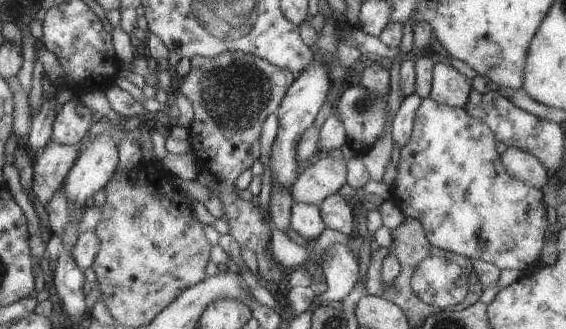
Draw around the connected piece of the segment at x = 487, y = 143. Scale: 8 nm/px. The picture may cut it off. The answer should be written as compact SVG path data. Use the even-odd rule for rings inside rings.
M429 97L420 99L419 106L415 110L411 136L409 136L409 140L407 140L405 146L399 148L399 164L397 164L395 180L390 185L391 195L389 199L395 202L395 206L397 206L398 210L401 210L405 217L414 218L421 223L425 238L427 238L430 245L436 247L438 250L449 251L450 253L463 255L474 260L483 260L493 264L493 266L497 266L499 271L505 268L512 268L525 272L527 266L533 266L541 257L541 248L543 248L543 240L545 240L545 230L547 224L549 224L545 217L545 210L547 210L548 206L543 201L543 193L541 193L541 190L537 190L537 188L533 188L529 184L523 184L523 182L511 178L505 172L503 164L501 164L500 156L495 151L495 142L495 137L491 130L487 128L487 125L481 122L481 120L469 116L462 108L437 104L437 102L433 102Z

